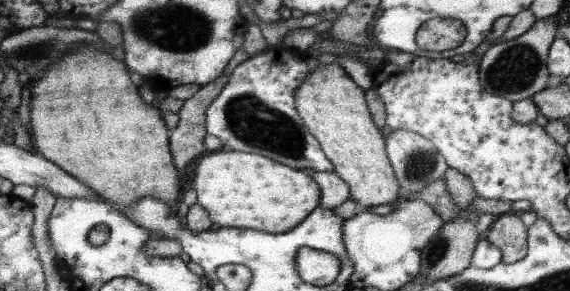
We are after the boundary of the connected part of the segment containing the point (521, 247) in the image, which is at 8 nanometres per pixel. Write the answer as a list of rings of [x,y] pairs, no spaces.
[[[503,214],[495,218],[489,228],[489,240],[499,247],[503,263],[513,263],[527,254],[528,227],[515,214]]]

